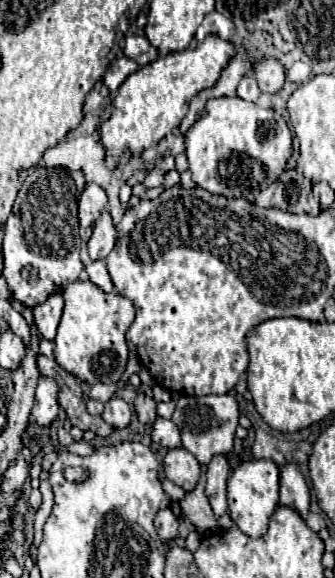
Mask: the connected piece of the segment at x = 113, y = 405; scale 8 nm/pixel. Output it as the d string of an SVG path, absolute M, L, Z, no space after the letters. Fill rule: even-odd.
M112 397L110 401L104 403L102 419L106 423L110 423L112 427L116 427L116 429L124 429L130 423L130 407L128 407L128 403L118 399L118 397Z

